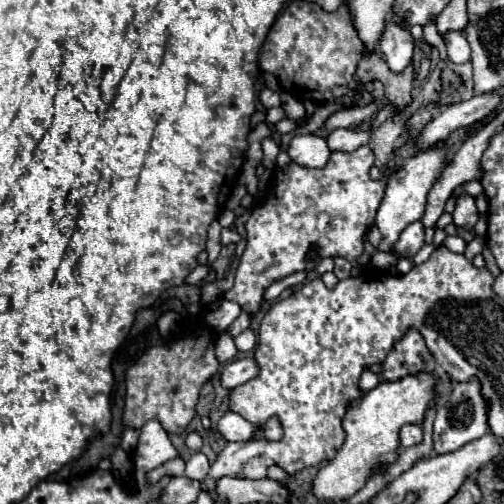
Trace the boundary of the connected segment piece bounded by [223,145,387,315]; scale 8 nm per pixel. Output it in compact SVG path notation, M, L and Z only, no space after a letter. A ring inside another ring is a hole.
M361 145L351 153L333 153L321 169L305 169L293 161L287 167L277 167L265 201L253 209L245 223L247 249L235 271L233 289L223 297L235 301L241 311L257 315L263 307L265 289L275 281L295 271L313 271L325 257L357 261L387 185L387 177L381 181L369 177L373 163L371 147ZM321 215L329 217L327 227L321 225Z

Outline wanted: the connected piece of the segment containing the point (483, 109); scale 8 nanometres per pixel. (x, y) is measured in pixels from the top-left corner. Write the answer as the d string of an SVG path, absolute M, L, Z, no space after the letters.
M487 93L487 95L475 95L469 101L449 105L445 111L435 115L435 119L423 129L421 133L421 147L429 147L435 141L447 139L455 129L471 125L481 121L495 105L499 103L499 95Z

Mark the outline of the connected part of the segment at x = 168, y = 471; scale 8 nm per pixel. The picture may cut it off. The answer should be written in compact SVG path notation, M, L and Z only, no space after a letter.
M177 457L177 459L171 459L169 463L165 463L161 467L161 473L163 475L169 475L169 477L181 477L183 475L183 469L185 469L185 459Z

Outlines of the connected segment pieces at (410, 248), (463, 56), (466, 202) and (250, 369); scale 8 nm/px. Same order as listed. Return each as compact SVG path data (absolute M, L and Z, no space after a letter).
M415 221L413 225L405 227L401 237L397 239L397 245L393 245L393 251L413 257L423 247L423 225L421 221Z
M447 31L443 35L445 45L447 45L447 55L453 63L467 63L471 57L471 47L465 39L463 31Z
M461 197L457 199L457 205L455 205L455 211L453 211L453 223L461 229L467 229L471 231L473 225L477 223L477 207L475 207L475 199L471 197Z
M243 357L239 361L231 361L225 365L219 381L221 381L221 387L225 389L235 389L237 385L243 385L245 381L253 379L257 375L257 365L253 359L249 357Z

